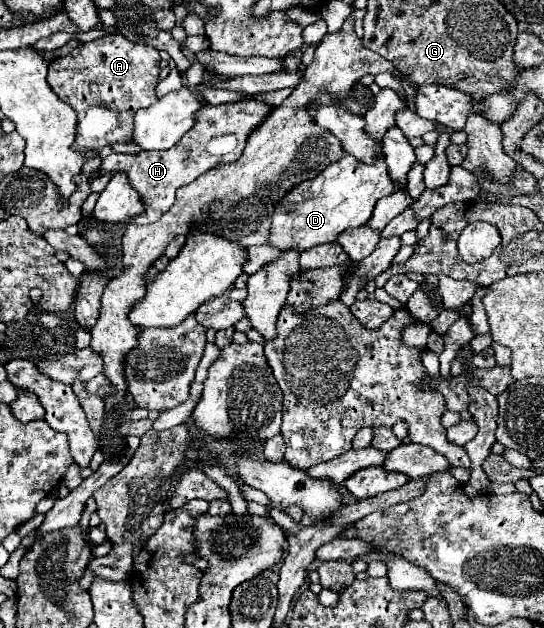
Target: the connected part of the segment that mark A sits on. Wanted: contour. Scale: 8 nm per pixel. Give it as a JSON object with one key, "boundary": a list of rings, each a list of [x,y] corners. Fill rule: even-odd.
{"boundary":[[[113,33],[85,43],[49,63],[47,83],[59,99],[69,103],[77,113],[75,147],[101,151],[105,145],[129,141],[135,111],[159,101],[155,93],[159,61],[159,51],[155,47],[133,43],[121,33]]]}

